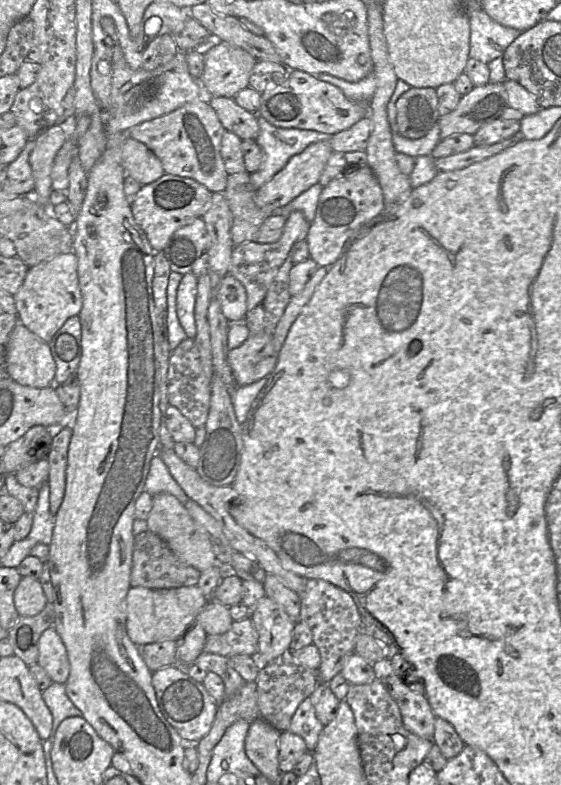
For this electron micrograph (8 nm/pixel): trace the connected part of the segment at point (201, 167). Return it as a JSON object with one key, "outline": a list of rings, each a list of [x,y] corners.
{"outline":[[[210,94],[131,127],[127,136],[143,143],[160,160],[166,174],[192,178],[212,193],[223,193],[228,174],[220,154],[225,129],[209,104]]]}

